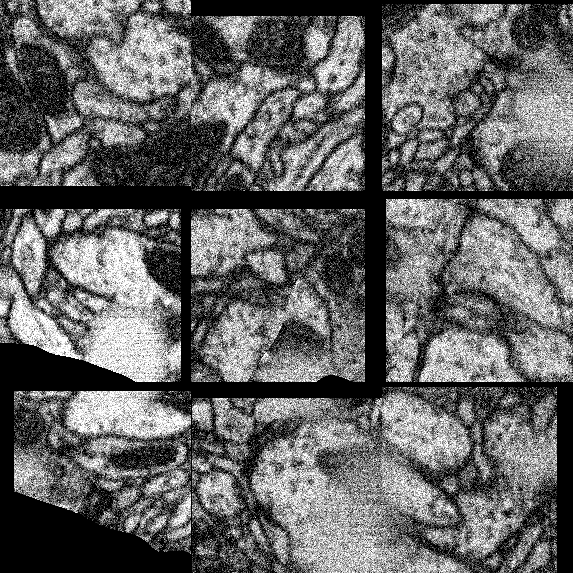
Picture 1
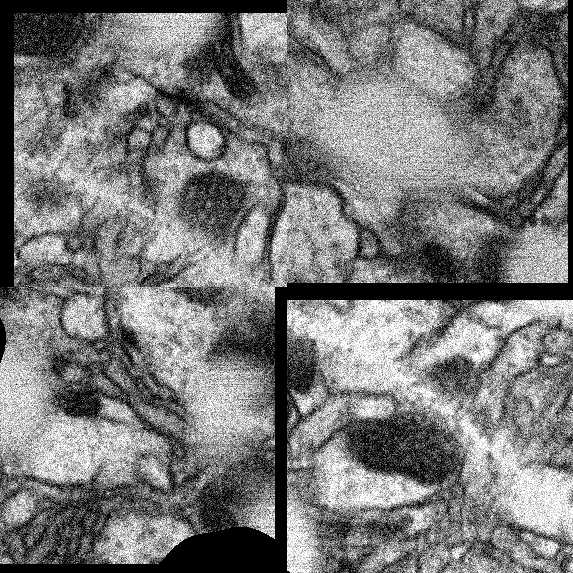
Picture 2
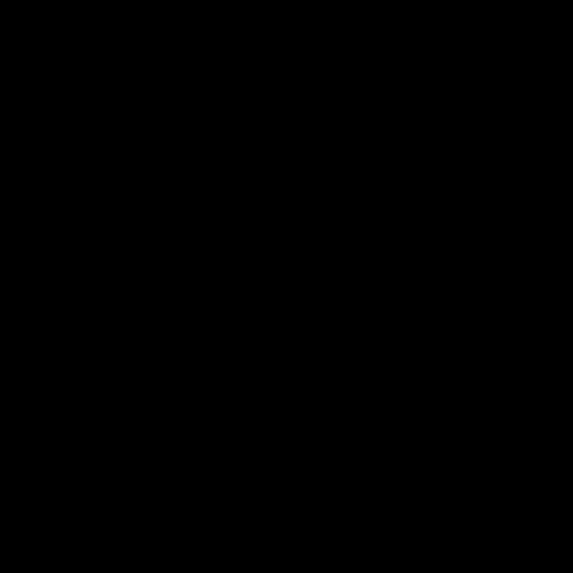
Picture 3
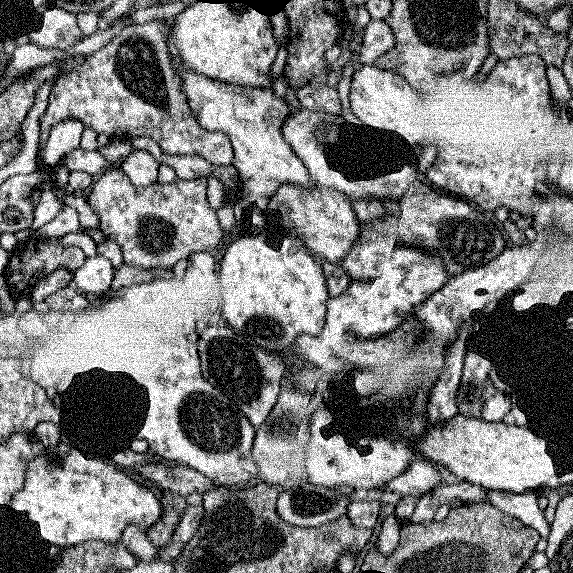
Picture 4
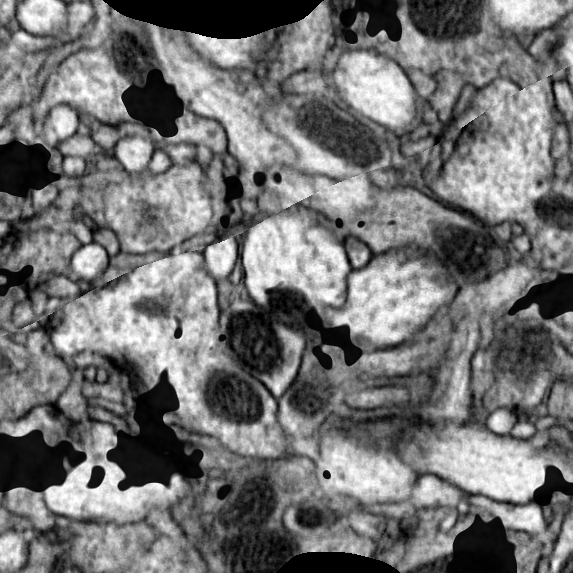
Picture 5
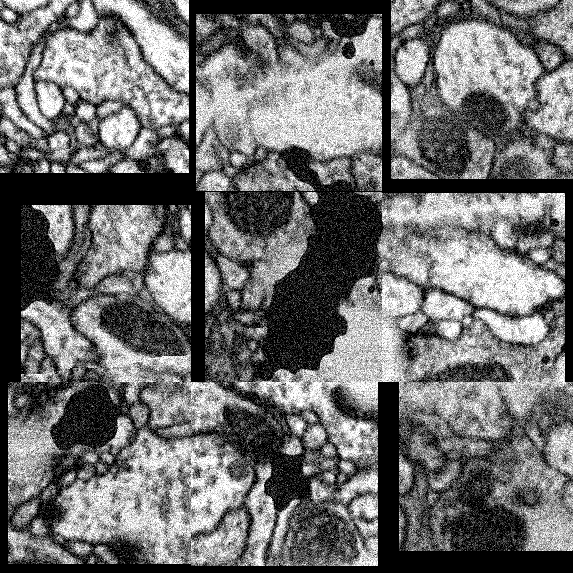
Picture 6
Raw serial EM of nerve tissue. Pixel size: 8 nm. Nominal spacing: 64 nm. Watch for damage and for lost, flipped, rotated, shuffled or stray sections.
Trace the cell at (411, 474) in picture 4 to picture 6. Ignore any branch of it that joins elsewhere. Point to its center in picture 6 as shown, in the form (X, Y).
(439, 305)

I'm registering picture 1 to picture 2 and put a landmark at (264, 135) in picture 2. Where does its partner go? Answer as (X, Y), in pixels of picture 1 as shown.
(403, 298)

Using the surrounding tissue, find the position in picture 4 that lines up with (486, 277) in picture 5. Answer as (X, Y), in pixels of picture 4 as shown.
(480, 264)

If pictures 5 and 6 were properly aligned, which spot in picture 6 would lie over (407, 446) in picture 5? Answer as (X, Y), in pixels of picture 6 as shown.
(411, 258)

